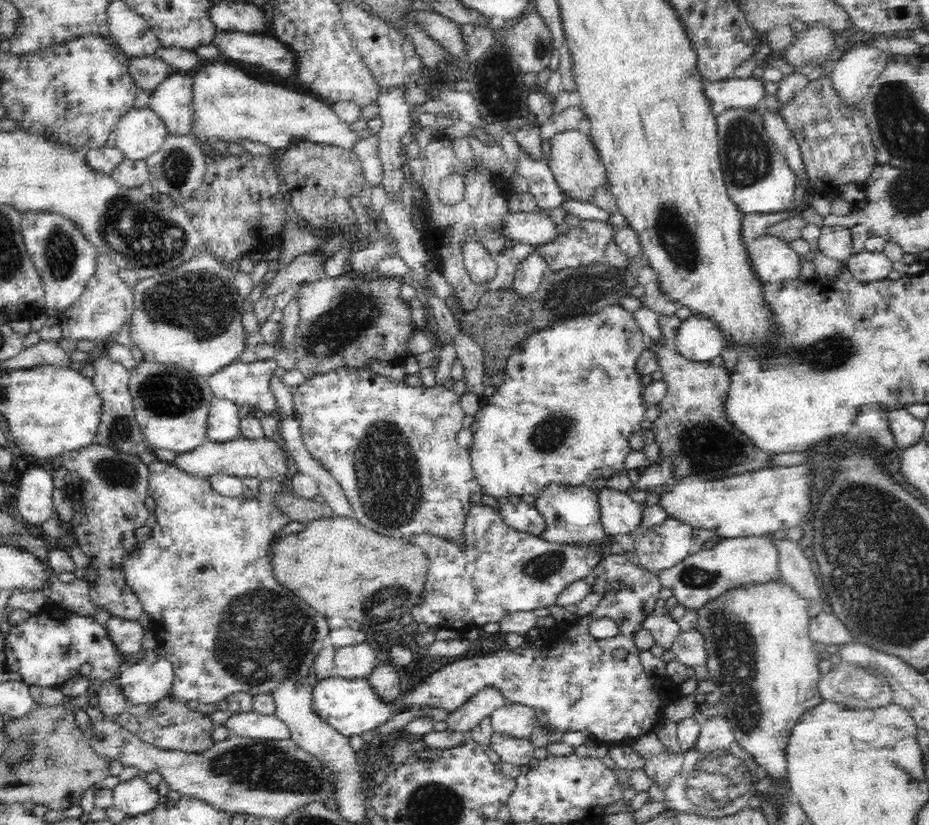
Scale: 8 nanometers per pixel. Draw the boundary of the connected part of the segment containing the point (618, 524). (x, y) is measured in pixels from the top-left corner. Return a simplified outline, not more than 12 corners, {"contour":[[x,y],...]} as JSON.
{"contour":[[603,484],[598,490],[607,535],[643,530],[642,503]]}

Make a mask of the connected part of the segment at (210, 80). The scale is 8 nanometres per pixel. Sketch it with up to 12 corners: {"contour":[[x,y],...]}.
{"contour":[[214,61],[193,76],[192,136],[354,151],[333,103]]}

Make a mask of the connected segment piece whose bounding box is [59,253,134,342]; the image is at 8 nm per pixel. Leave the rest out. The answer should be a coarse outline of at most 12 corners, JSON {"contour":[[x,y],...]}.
{"contour":[[98,256],[78,303],[66,340],[104,341],[134,312],[133,288]]}

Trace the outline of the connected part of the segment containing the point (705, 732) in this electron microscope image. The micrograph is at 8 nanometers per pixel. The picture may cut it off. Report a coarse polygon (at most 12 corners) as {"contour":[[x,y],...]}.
{"contour":[[708,718],[694,750],[728,748],[735,734],[728,718]]}

